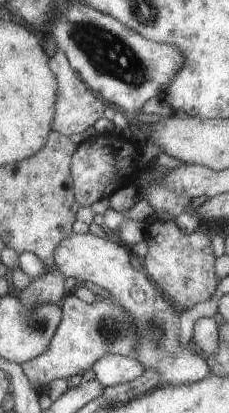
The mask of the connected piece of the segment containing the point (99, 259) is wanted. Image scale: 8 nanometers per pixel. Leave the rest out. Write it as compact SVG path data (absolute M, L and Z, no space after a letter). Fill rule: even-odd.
M73 234L71 237L64 239L59 247L55 251L53 268L59 270L65 278L73 277L76 281L85 282L92 281L93 283L107 289L112 295L110 298L114 302L121 304L137 321L138 328L140 329L140 343L134 352L133 357L137 358L145 369L153 368L161 374L161 384L164 386L167 384L186 384L193 383L212 374L210 365L207 365L208 361L205 361L199 352L191 351L191 344L181 345L179 342L181 335L179 333L180 327L180 311L175 311L173 305L167 303L167 299L155 289L155 285L145 277L145 273L137 271L131 267L131 255L129 251L125 251L125 247L117 245L117 243L111 243L103 237L91 234Z

